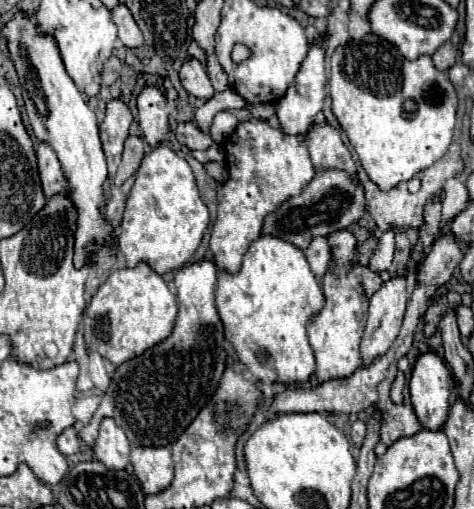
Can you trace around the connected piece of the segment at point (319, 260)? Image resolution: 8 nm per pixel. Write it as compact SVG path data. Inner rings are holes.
M323 236L315 238L305 250L305 258L311 266L311 272L317 278L323 278L331 270L331 262L333 262L333 252L329 248L327 238L323 238Z

